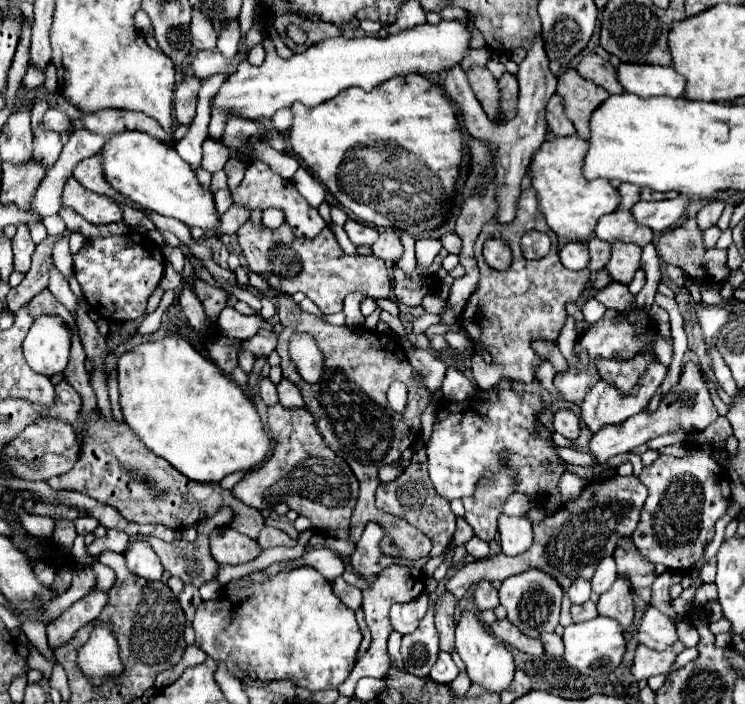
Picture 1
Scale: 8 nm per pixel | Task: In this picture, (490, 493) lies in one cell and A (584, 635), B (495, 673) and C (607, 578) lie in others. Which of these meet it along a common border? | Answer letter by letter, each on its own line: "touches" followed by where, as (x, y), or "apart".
A: apart
B: apart
C: apart

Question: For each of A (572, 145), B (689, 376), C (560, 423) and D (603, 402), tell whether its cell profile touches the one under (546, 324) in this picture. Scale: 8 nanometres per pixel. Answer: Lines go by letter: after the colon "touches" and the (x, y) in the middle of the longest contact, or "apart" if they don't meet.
A: touches (543, 215)
B: apart
C: apart
D: apart

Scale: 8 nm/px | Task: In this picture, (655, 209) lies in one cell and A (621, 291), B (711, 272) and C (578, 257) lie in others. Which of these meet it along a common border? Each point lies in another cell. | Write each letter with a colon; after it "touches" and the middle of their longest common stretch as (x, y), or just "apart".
A: apart
B: touches (666, 230)
C: apart

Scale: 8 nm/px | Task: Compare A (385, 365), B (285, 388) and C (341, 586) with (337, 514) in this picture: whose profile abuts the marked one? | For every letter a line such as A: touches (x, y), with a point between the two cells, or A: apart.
A: touches (344, 461)
B: touches (289, 409)
C: apart

